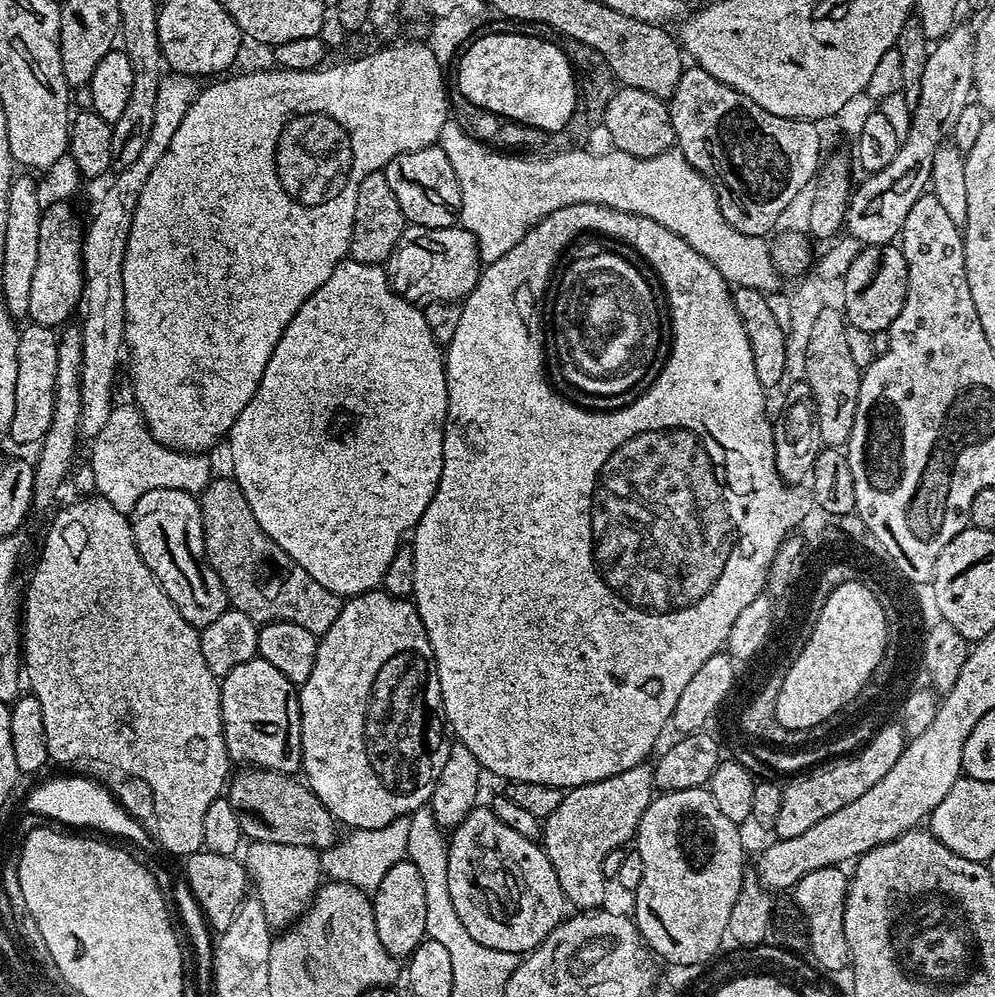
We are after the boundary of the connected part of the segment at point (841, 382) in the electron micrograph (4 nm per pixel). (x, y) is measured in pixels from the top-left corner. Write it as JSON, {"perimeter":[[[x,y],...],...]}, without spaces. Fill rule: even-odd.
{"perimeter":[[[838,308],[822,309],[814,318],[806,349],[805,381],[812,391],[812,403],[816,405],[816,421],[820,431],[821,445],[838,448],[847,445],[854,430],[854,414],[858,410],[858,390],[862,370],[854,366],[854,357],[846,342],[849,325]]]}

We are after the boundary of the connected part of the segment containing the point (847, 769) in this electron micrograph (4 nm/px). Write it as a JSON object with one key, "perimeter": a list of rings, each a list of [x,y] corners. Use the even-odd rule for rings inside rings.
{"perimeter":[[[899,723],[888,724],[877,730],[873,736],[867,737],[866,743],[851,754],[829,758],[805,771],[791,777],[789,784],[782,787],[782,806],[778,806],[778,822],[774,832],[781,840],[798,838],[798,834],[810,830],[814,822],[822,822],[834,810],[842,810],[842,806],[850,806],[850,802],[862,798],[870,786],[875,786],[882,774],[894,767],[894,762],[902,754],[906,743],[906,735]]]}

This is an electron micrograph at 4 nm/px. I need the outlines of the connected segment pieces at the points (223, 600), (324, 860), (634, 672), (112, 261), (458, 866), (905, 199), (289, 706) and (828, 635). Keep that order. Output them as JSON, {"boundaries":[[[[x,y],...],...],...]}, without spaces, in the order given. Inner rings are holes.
{"boundaries":[[[[174,489],[150,490],[138,498],[130,519],[134,542],[142,562],[146,562],[170,602],[174,602],[178,614],[182,614],[182,618],[186,618],[190,626],[202,630],[210,626],[214,618],[229,611],[228,595],[218,574],[207,572],[202,567],[205,559],[204,527],[200,501],[195,495]]],[[[408,816],[398,818],[381,828],[353,828],[348,837],[337,839],[331,848],[320,852],[320,866],[325,877],[356,888],[375,890],[386,870],[407,857],[410,822]]],[[[578,202],[570,206],[562,206],[554,210],[546,218],[538,221],[531,230],[510,250],[510,254],[502,254],[498,262],[487,265],[481,271],[480,281],[474,286],[469,296],[464,297],[458,318],[458,330],[454,338],[446,345],[444,357],[444,373],[446,374],[446,386],[448,387],[448,405],[446,406],[446,422],[444,423],[444,442],[442,444],[442,474],[438,478],[438,486],[434,490],[434,498],[430,498],[430,506],[426,506],[426,514],[417,522],[414,531],[410,536],[410,547],[414,554],[414,590],[411,599],[414,601],[418,614],[422,618],[422,626],[426,626],[426,634],[430,638],[430,646],[434,650],[436,669],[438,670],[438,682],[442,694],[442,706],[444,707],[444,719],[451,735],[457,741],[465,744],[470,754],[474,754],[485,773],[493,772],[501,776],[504,782],[517,780],[518,782],[542,782],[546,786],[554,786],[561,790],[577,788],[590,782],[602,782],[602,778],[614,778],[614,774],[622,774],[634,766],[645,763],[653,755],[652,747],[656,739],[664,732],[664,727],[669,727],[674,706],[678,706],[678,698],[682,695],[682,689],[690,683],[690,678],[702,667],[702,662],[710,658],[714,653],[721,651],[727,645],[730,626],[734,626],[734,618],[742,614],[745,606],[750,606],[754,598],[758,598],[765,591],[768,583],[768,571],[774,556],[781,554],[783,542],[790,533],[801,523],[801,509],[796,509],[802,500],[795,496],[793,489],[784,483],[778,474],[774,462],[774,435],[773,421],[768,421],[768,408],[764,405],[765,385],[758,382],[758,370],[754,370],[754,354],[750,350],[750,338],[746,338],[746,326],[742,326],[742,318],[736,309],[733,289],[728,281],[722,278],[719,270],[712,265],[690,242],[678,238],[674,230],[666,230],[666,226],[654,222],[654,218],[646,218],[642,214],[630,214],[626,210],[614,210],[610,206],[591,204],[590,202]],[[580,228],[600,228],[600,232],[612,232],[612,242],[629,244],[642,259],[649,265],[651,271],[658,274],[660,279],[659,287],[664,288],[663,295],[666,297],[666,312],[676,324],[676,356],[672,356],[672,364],[668,364],[668,372],[660,376],[660,384],[636,404],[636,408],[628,408],[628,412],[616,412],[616,416],[584,416],[584,412],[576,412],[576,408],[568,408],[564,400],[556,400],[548,388],[544,388],[544,376],[540,376],[540,332],[536,332],[536,300],[540,300],[540,288],[548,288],[548,282],[553,272],[558,267],[556,251],[563,246],[568,236],[576,236]]],[[[164,74],[160,77],[158,86],[158,99],[154,102],[154,126],[150,126],[150,138],[146,138],[146,147],[142,154],[130,166],[119,169],[111,177],[113,186],[107,195],[95,201],[92,212],[92,221],[87,221],[84,230],[84,242],[82,246],[82,266],[84,267],[84,295],[82,297],[82,312],[84,308],[84,324],[79,325],[82,334],[82,370],[80,371],[81,410],[80,428],[81,437],[93,438],[106,426],[106,420],[110,417],[114,407],[112,400],[112,386],[116,382],[116,366],[120,362],[120,352],[125,351],[124,322],[126,320],[126,294],[122,291],[122,262],[126,258],[126,242],[130,238],[130,222],[134,218],[134,210],[138,206],[138,194],[142,194],[142,186],[146,186],[146,178],[150,178],[150,170],[158,166],[158,158],[166,154],[170,146],[170,138],[174,138],[174,130],[178,130],[178,122],[186,114],[186,110],[192,105],[192,99],[196,96],[198,84],[191,76],[179,74]]],[[[477,806],[465,820],[451,831],[449,850],[449,892],[459,921],[475,942],[490,946],[490,950],[508,950],[527,954],[552,935],[560,921],[565,919],[564,891],[554,874],[554,866],[537,842],[517,834],[498,818],[491,807]]],[[[953,27],[947,36],[941,36],[935,41],[934,47],[925,59],[925,69],[922,73],[922,92],[918,106],[912,113],[912,122],[909,133],[900,141],[898,154],[894,154],[894,162],[890,162],[885,170],[869,173],[864,182],[855,187],[851,202],[848,205],[845,219],[847,235],[856,237],[863,246],[884,245],[893,243],[904,228],[906,215],[914,206],[920,196],[925,195],[932,174],[934,154],[945,143],[946,137],[951,133],[953,126],[958,122],[958,114],[974,96],[974,62],[976,61],[976,38],[973,29]]],[[[253,658],[227,672],[220,680],[220,709],[229,761],[245,760],[243,763],[248,766],[289,774],[301,771],[302,734],[298,688],[278,674],[270,662]]],[[[847,581],[836,589],[825,600],[818,614],[817,624],[813,626],[811,644],[806,646],[804,657],[790,669],[788,684],[782,685],[780,692],[780,720],[782,726],[790,730],[808,730],[820,725],[827,725],[831,716],[839,717],[844,707],[868,684],[875,674],[887,640],[887,618],[879,604],[878,598],[856,581]]]]}

